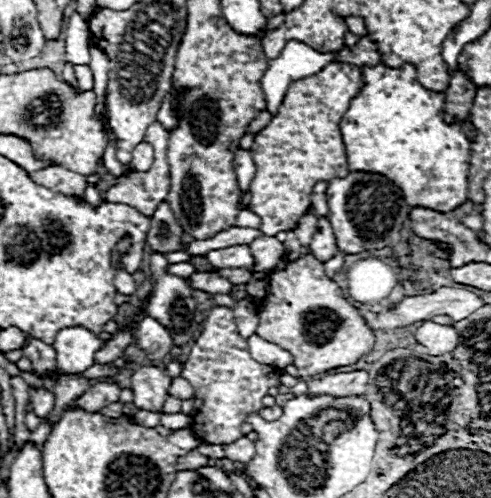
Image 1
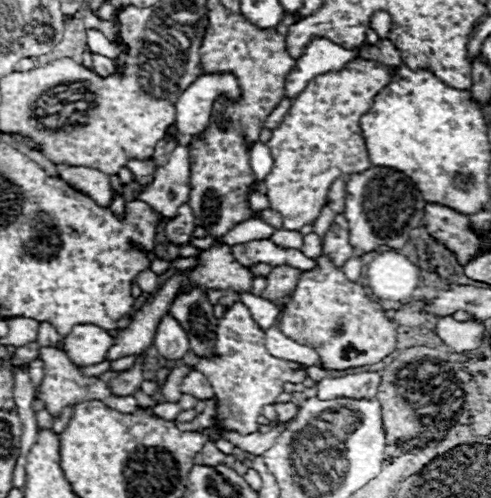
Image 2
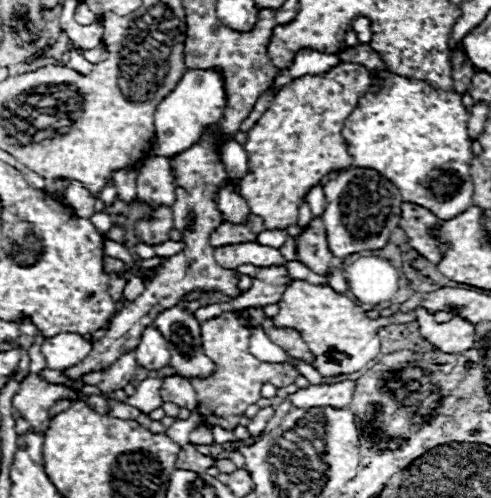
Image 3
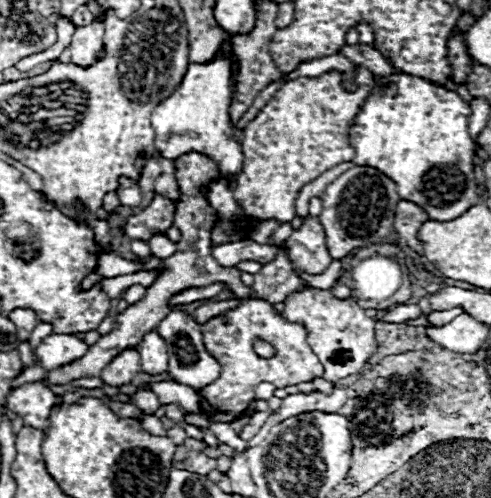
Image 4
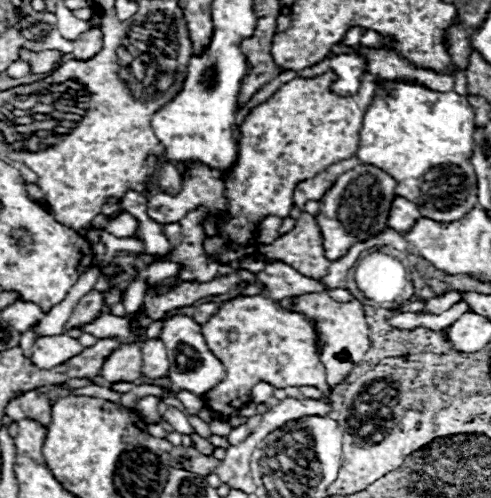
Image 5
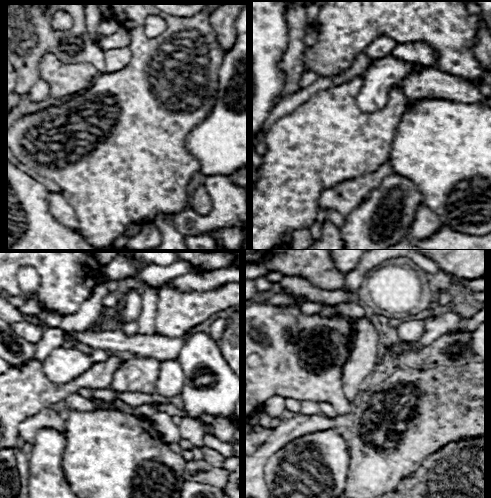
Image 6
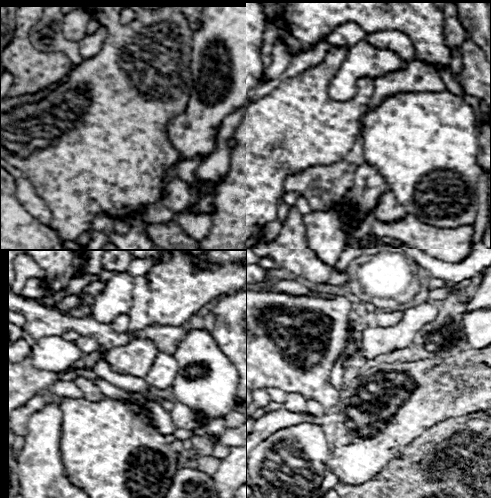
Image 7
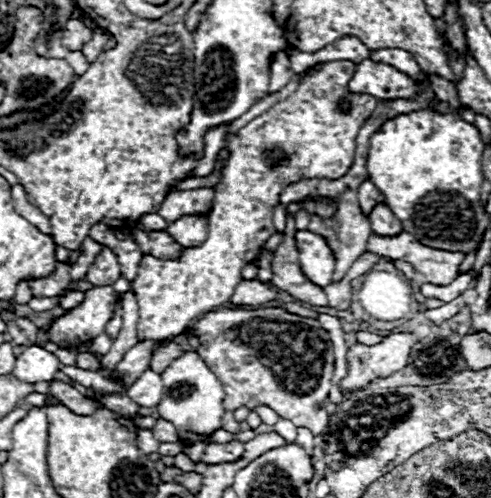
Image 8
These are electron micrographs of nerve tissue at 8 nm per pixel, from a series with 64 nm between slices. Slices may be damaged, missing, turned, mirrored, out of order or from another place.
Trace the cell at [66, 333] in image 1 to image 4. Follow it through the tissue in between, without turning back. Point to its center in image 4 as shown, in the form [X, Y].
[57, 351]

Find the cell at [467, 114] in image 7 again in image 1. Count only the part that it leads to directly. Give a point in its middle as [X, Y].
[394, 127]

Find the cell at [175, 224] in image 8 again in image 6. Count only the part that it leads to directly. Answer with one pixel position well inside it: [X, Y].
[232, 239]

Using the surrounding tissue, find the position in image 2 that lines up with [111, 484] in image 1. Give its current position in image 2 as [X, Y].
[128, 478]

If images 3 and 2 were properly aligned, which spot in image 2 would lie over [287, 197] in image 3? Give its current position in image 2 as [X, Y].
[307, 193]

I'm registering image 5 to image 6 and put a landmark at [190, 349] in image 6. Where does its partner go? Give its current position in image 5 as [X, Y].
[175, 335]

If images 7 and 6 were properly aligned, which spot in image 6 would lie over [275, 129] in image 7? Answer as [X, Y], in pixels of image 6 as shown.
[305, 138]

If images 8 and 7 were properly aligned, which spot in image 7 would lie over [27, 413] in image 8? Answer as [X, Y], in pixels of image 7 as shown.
[43, 402]

